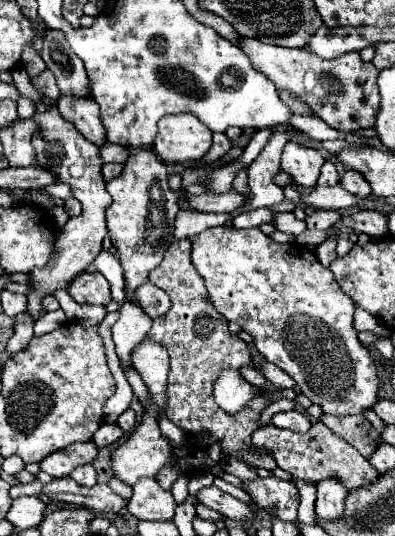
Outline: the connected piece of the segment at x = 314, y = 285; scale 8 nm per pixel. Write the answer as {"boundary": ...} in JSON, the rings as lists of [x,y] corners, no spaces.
{"boundary":[[[216,226],[192,236],[192,264],[202,276],[214,308],[228,322],[236,322],[244,332],[248,332],[258,352],[294,378],[302,388],[302,394],[310,398],[312,404],[318,404],[324,414],[362,414],[378,402],[374,360],[360,344],[352,326],[354,304],[350,296],[338,288],[334,274],[324,268],[306,246],[278,244],[258,228],[234,230],[230,226]]]}

